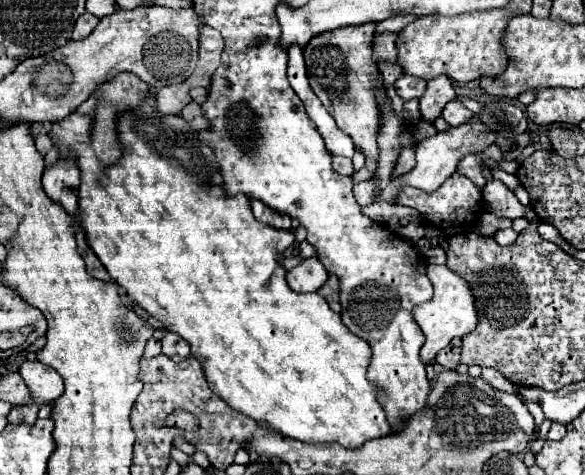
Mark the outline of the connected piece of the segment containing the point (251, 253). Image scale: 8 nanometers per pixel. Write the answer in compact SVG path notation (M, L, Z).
M149 95L139 109L127 111L119 117L119 139L121 139L121 143L129 143L129 145L127 145L125 155L111 167L99 165L97 157L89 145L91 117L73 113L67 119L57 121L55 125L49 127L51 141L59 145L61 153L63 153L63 149L67 149L67 145L71 145L71 149L75 149L75 155L79 157L79 171L83 173L83 181L79 187L79 209L81 209L79 223L87 233L87 241L89 241L91 249L95 251L99 261L105 265L109 275L115 279L115 283L119 287L123 287L127 291L127 295L137 305L141 305L149 315L159 319L167 331L181 335L191 345L191 355L195 355L197 361L203 365L209 389L213 393L217 393L231 409L255 419L257 423L269 425L271 429L279 431L283 437L297 439L303 443L339 443L347 449L357 449L371 439L381 439L381 437L387 437L389 433L393 433L391 423L387 421L385 411L379 403L379 389L367 379L367 365L371 359L369 343L359 339L357 335L351 335L351 331L343 325L341 315L331 311L327 301L319 293L315 293L315 291L295 293L289 289L289 285L285 281L287 269L281 265L279 259L283 259L283 251L293 245L293 241L295 241L293 233L283 233L281 229L271 229L269 225L255 221L247 197L243 197L243 195L225 197L225 193L221 189L221 173L219 173L219 167L217 167L217 161L213 155L213 149L199 143L197 135L191 133L191 129L187 129L187 123L179 115L159 117L159 113L151 113L151 97L153 95Z

